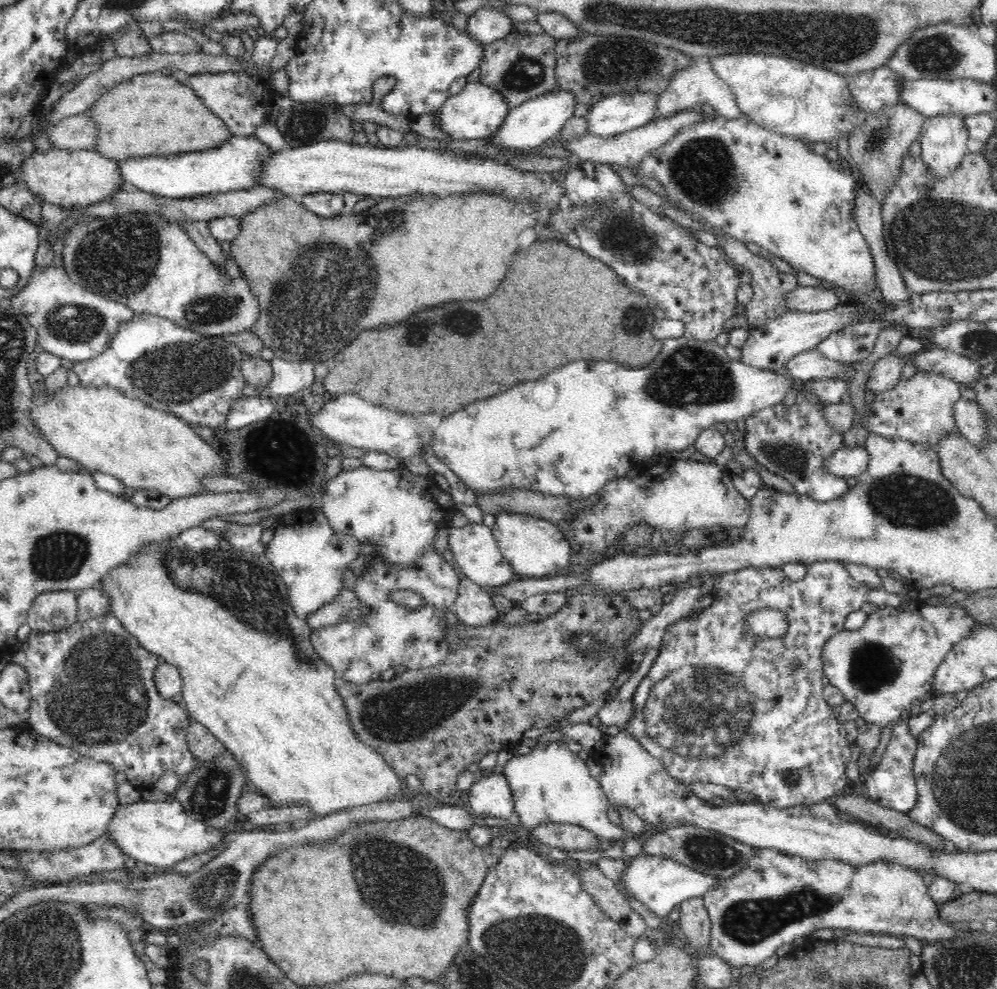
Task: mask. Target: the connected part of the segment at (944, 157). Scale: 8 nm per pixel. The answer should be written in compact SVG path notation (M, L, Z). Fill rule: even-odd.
M947 115L926 119L919 142L926 169L940 181L949 178L969 152L965 118Z

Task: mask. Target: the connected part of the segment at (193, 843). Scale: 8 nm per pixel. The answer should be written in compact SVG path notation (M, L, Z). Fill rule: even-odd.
M172 793L169 794L166 801L141 799L131 805L119 804L114 818L108 824L106 833L112 835L116 845L131 859L146 865L160 867L165 871L186 858L220 846L226 836L226 831L210 828L201 820L188 816Z

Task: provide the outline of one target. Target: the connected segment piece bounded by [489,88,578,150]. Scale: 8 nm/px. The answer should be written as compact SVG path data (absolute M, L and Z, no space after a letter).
M557 88L550 93L544 93L543 96L524 102L520 107L510 109L508 116L504 118L504 124L489 137L490 141L496 147L513 148L513 150L536 148L542 144L548 144L556 139L564 124L574 116L577 104L571 92Z

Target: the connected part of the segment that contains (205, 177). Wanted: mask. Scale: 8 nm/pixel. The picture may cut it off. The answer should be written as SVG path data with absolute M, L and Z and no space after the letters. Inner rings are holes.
M234 135L218 148L198 152L180 152L168 155L140 156L117 162L126 185L152 195L170 198L220 194L230 190L250 190L260 186L263 165L272 151L255 136Z

